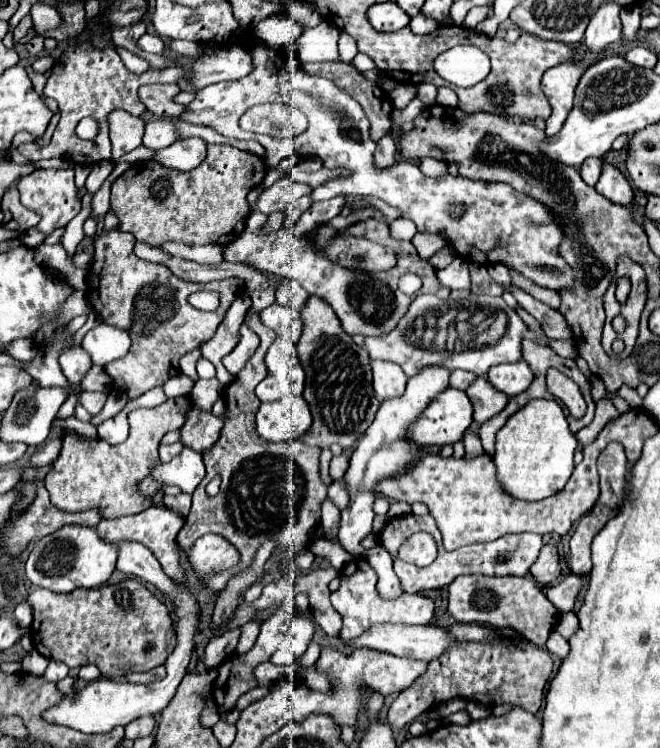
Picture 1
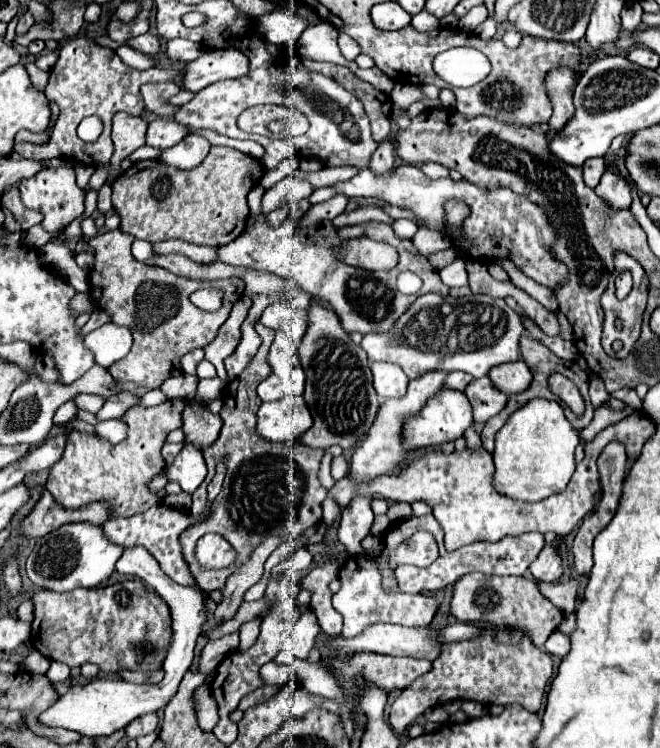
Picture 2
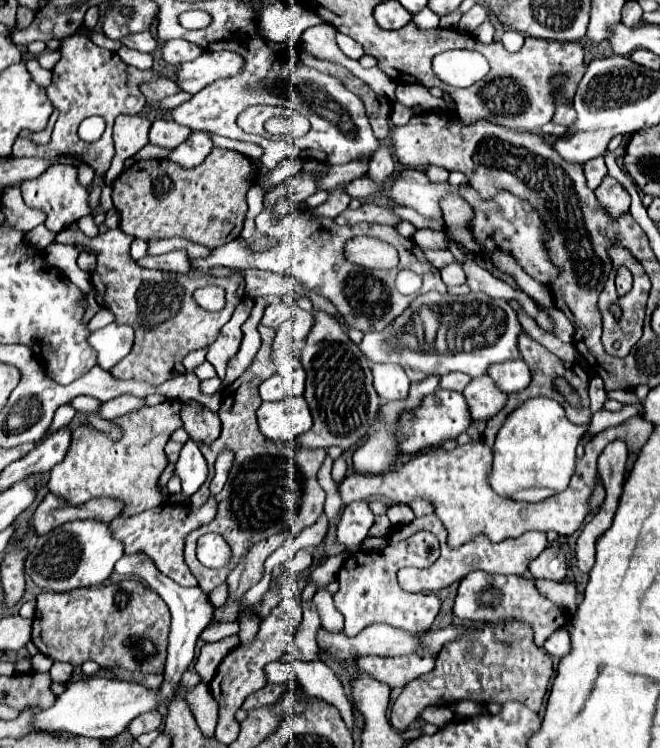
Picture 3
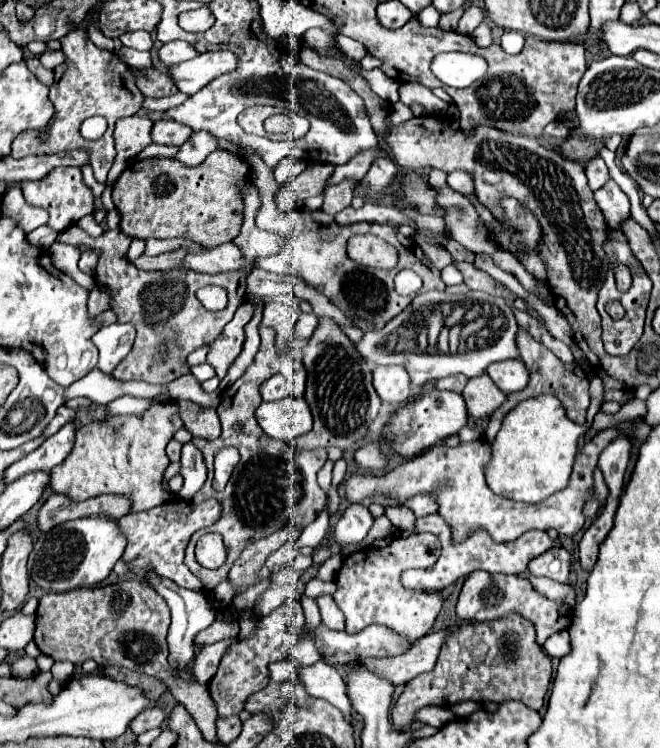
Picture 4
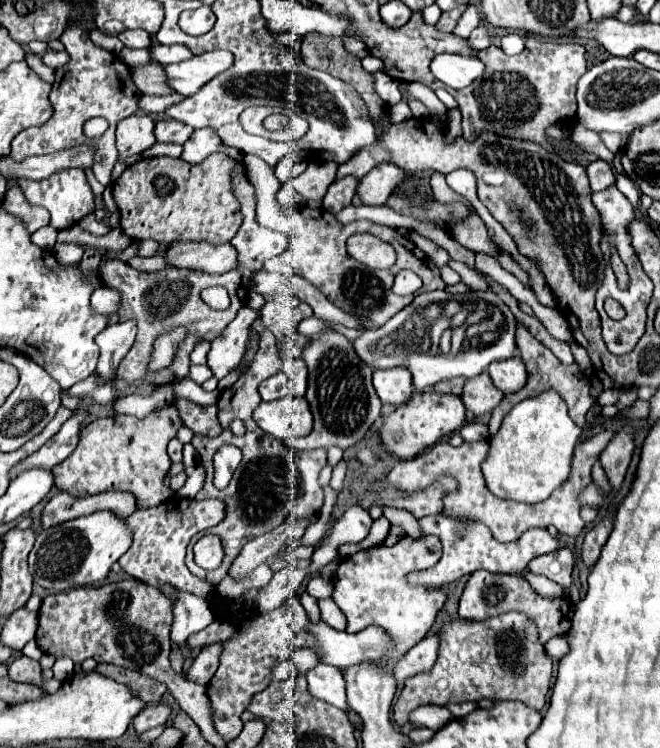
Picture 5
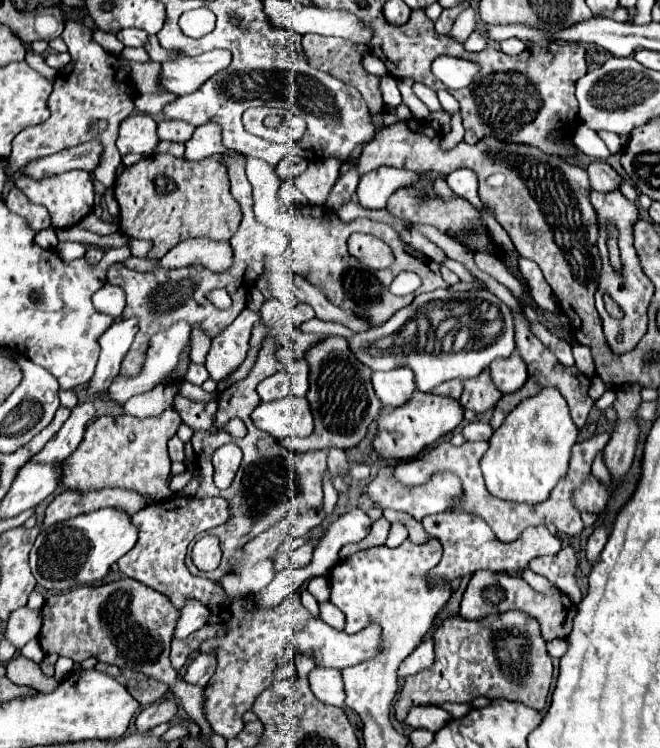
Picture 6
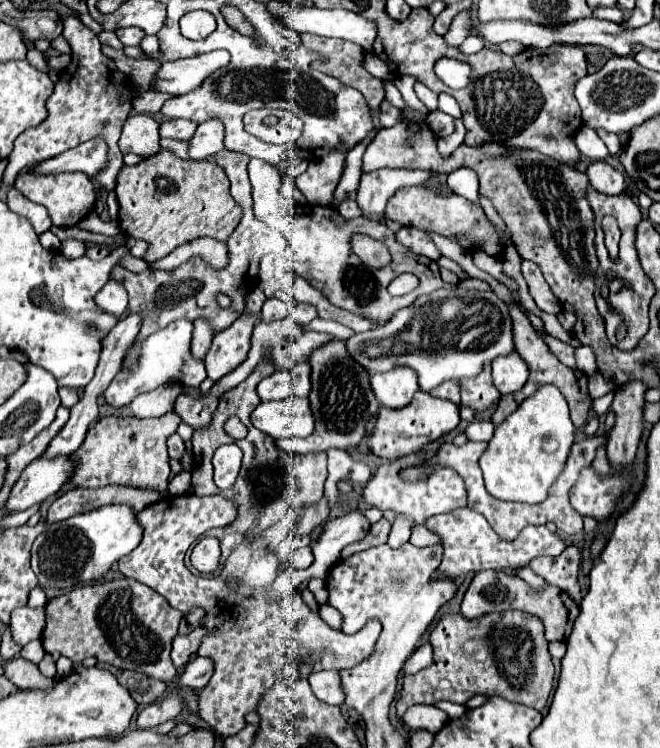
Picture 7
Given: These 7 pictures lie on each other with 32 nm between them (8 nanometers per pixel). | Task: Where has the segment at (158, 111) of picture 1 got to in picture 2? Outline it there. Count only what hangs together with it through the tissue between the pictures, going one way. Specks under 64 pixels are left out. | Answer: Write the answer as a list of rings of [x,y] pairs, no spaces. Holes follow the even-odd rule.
[[[154,82],[154,84],[144,84],[140,88],[146,109],[160,117],[173,116],[178,110],[178,106],[168,104],[168,98],[178,94],[178,90],[180,88],[176,82]]]

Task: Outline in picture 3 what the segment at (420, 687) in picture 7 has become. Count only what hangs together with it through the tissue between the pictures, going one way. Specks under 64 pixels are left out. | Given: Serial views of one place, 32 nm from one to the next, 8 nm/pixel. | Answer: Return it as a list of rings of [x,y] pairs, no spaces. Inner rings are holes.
[[[506,620],[476,628],[470,626],[470,632],[466,630],[460,638],[448,642],[448,646],[440,650],[432,672],[414,678],[404,686],[402,694],[392,704],[390,722],[398,732],[404,732],[424,708],[450,706],[462,700],[474,700],[480,704],[504,704],[508,700],[516,700],[538,712],[542,708],[552,672],[552,658],[544,648],[534,644],[534,632],[530,624]]]

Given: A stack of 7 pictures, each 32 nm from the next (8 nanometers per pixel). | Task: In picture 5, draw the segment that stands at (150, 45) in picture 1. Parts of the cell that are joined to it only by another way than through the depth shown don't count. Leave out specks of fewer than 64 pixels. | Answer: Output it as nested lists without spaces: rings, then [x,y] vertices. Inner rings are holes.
[[[126,30],[120,32],[118,38],[128,48],[150,48],[150,34],[144,30]]]

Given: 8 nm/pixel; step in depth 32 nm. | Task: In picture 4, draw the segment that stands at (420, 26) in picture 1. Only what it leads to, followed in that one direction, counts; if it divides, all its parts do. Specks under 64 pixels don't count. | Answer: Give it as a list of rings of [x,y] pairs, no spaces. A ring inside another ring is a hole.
[[[428,6],[424,8],[420,14],[420,24],[428,24],[428,26],[438,26],[438,20],[440,20],[440,12],[434,8],[434,6]]]

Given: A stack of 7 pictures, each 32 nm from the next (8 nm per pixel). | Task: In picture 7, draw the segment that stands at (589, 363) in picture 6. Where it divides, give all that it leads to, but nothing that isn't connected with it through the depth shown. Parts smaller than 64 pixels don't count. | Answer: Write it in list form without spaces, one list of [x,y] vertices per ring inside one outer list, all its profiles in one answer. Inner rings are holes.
[[[590,346],[576,348],[576,362],[578,362],[578,370],[582,370],[586,376],[592,376],[596,372],[596,358]]]

